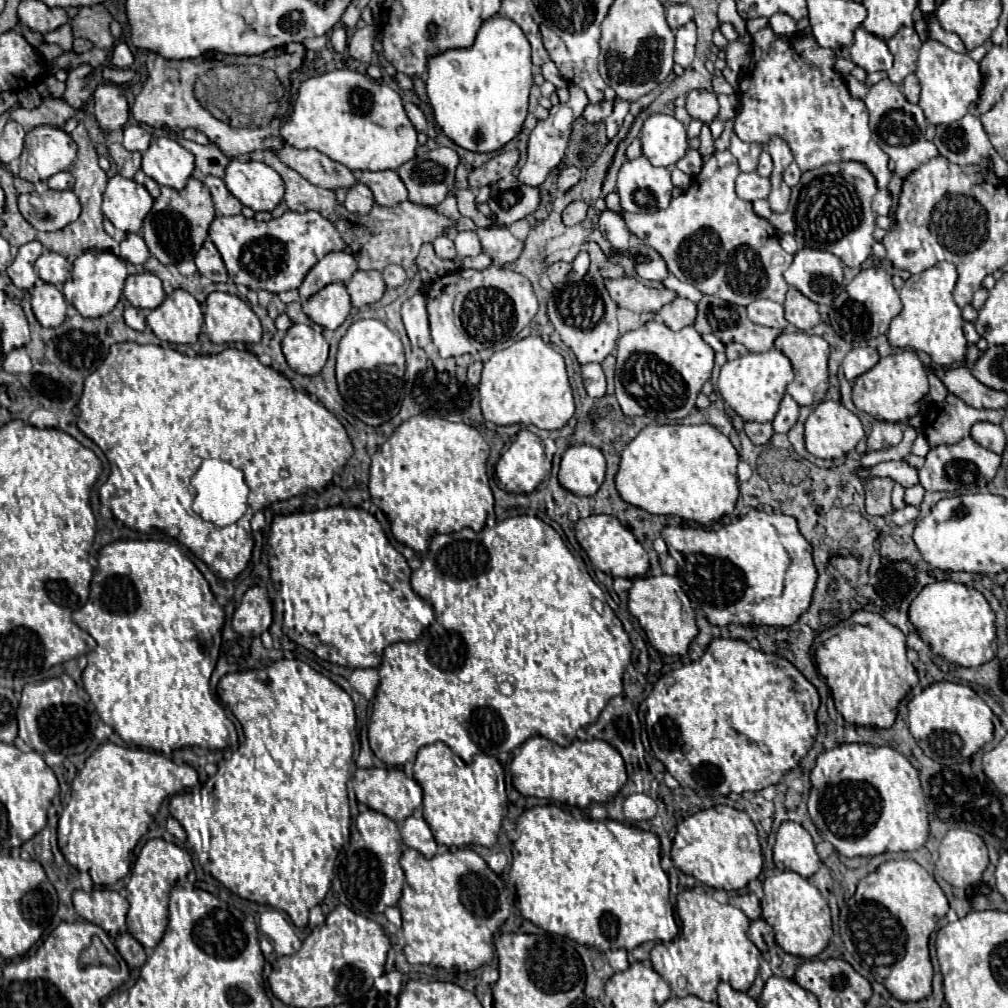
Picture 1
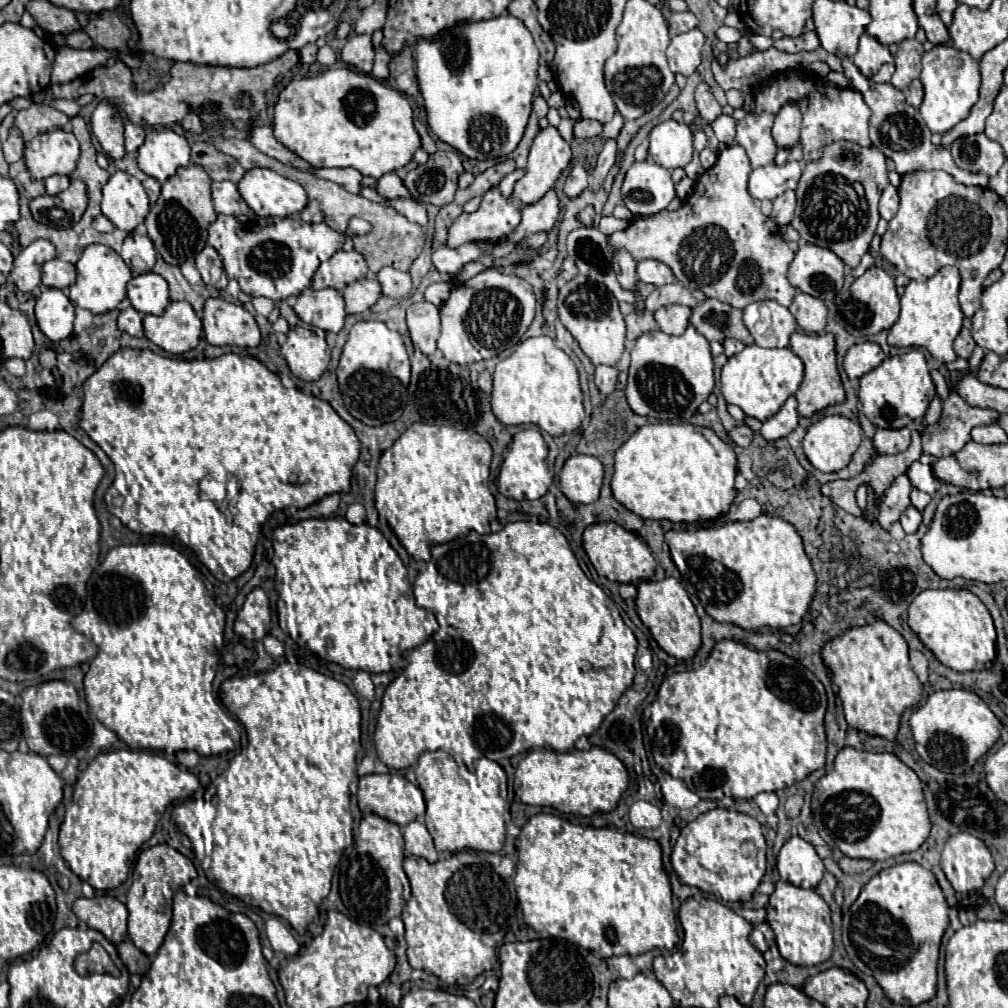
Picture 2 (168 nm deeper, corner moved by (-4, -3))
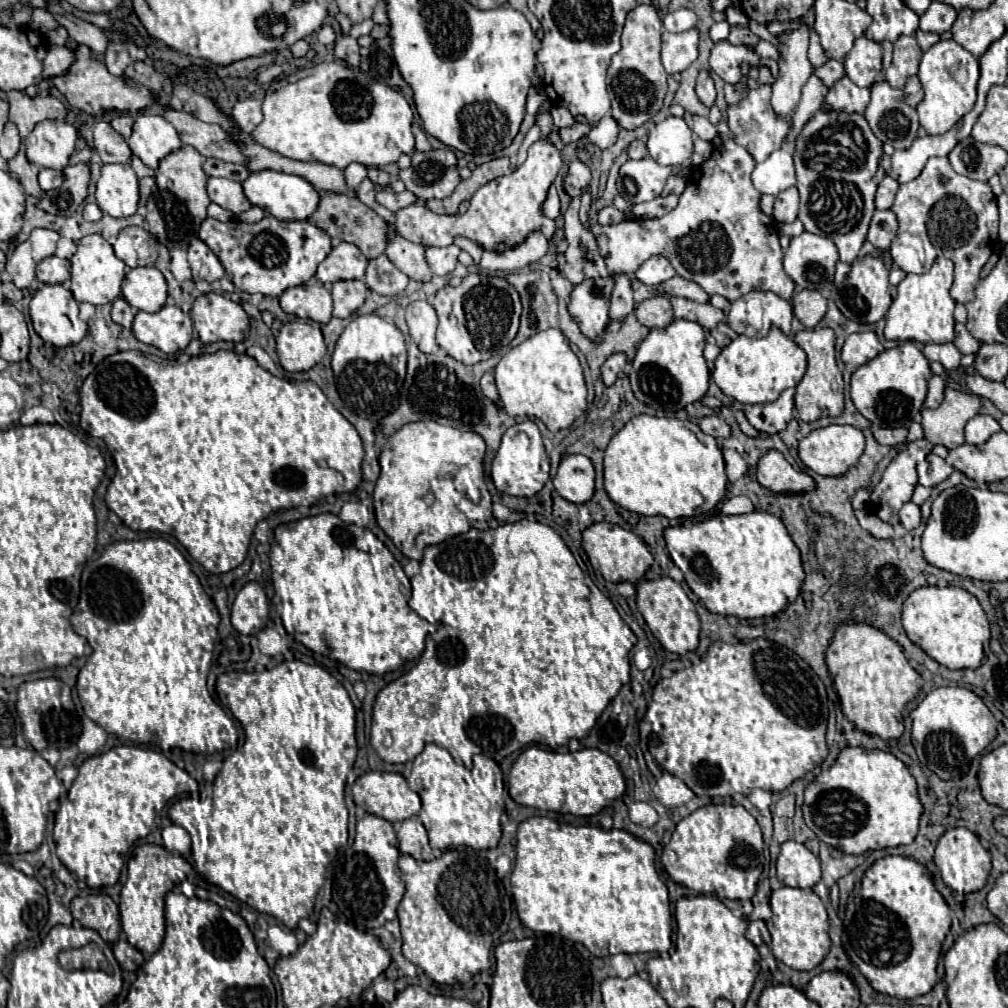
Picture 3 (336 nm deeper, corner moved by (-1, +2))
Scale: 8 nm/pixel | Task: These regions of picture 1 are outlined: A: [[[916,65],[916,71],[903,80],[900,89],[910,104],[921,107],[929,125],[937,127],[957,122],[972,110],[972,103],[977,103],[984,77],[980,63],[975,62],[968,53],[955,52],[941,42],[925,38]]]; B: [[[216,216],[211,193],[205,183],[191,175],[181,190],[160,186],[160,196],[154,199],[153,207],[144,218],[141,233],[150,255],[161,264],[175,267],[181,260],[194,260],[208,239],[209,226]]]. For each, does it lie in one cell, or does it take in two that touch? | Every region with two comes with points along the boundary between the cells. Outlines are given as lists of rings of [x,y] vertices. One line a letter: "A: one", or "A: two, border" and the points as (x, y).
A: two, border (914, 73), (920, 88), (918, 103)
B: one

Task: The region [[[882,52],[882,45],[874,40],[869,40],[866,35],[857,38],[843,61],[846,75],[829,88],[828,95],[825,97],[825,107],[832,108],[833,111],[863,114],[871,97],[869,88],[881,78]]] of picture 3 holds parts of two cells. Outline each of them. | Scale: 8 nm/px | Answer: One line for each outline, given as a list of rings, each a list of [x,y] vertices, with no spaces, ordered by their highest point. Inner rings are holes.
[[[866,35],[857,38],[843,61],[845,73],[853,84],[870,88],[881,78],[882,45],[869,40]]]
[[[844,75],[829,88],[828,95],[825,97],[825,107],[832,108],[833,111],[863,114],[870,97],[871,90],[856,86],[848,75]]]

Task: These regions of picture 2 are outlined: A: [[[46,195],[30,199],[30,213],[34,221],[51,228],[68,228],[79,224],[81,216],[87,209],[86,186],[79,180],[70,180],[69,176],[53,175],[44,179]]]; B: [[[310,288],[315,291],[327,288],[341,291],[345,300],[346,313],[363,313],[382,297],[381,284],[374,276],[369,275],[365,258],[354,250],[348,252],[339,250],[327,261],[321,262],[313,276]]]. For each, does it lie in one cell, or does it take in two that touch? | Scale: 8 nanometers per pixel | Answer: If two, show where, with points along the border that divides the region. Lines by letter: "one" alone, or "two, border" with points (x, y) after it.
A: two, border (70, 180), (68, 186), (57, 194), (46, 194)
B: two, border (368, 275), (345, 285), (340, 290)

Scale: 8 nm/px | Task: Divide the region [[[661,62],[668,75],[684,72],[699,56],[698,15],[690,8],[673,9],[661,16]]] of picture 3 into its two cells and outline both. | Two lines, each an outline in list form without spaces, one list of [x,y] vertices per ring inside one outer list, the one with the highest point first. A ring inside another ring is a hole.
[[[680,8],[662,14],[661,20],[663,22],[663,31],[680,33],[697,27],[699,18],[690,8]]]
[[[697,27],[686,32],[663,31],[661,37],[661,62],[668,75],[684,72],[699,56]]]

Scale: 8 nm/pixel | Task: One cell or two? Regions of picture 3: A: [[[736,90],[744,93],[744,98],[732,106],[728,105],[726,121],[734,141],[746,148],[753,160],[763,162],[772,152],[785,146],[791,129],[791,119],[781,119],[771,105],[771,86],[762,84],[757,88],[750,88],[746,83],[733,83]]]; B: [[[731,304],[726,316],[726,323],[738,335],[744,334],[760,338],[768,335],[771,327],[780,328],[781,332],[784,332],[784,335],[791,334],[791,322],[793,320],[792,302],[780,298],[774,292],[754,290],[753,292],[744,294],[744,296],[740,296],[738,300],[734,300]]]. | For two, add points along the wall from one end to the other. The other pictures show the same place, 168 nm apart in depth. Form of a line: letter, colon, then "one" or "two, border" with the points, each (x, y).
A: one
B: one

